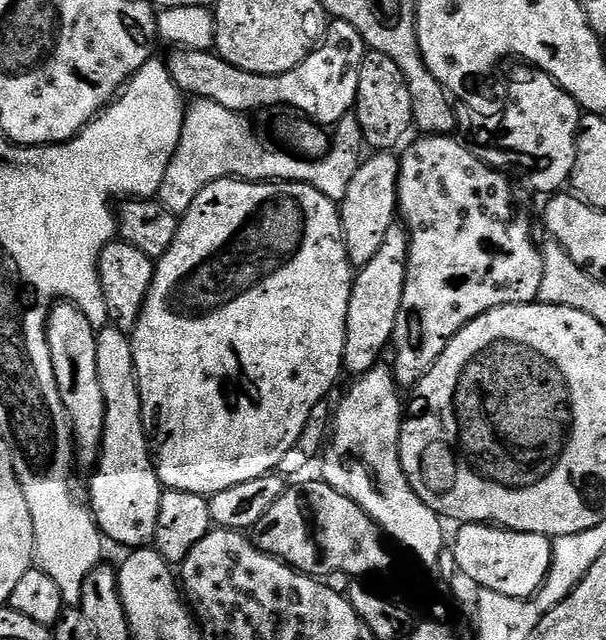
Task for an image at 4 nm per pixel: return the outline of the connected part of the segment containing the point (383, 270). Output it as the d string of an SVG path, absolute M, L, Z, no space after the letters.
M396 224L388 228L388 236L384 236L384 244L376 251L376 256L368 260L368 264L357 271L352 296L348 300L348 320L346 321L346 343L344 344L344 360L342 365L345 373L357 376L368 372L373 366L379 365L382 349L391 345L396 328L396 320L400 316L400 300L404 296L404 280L406 265L410 255L410 236L406 233L405 225Z

